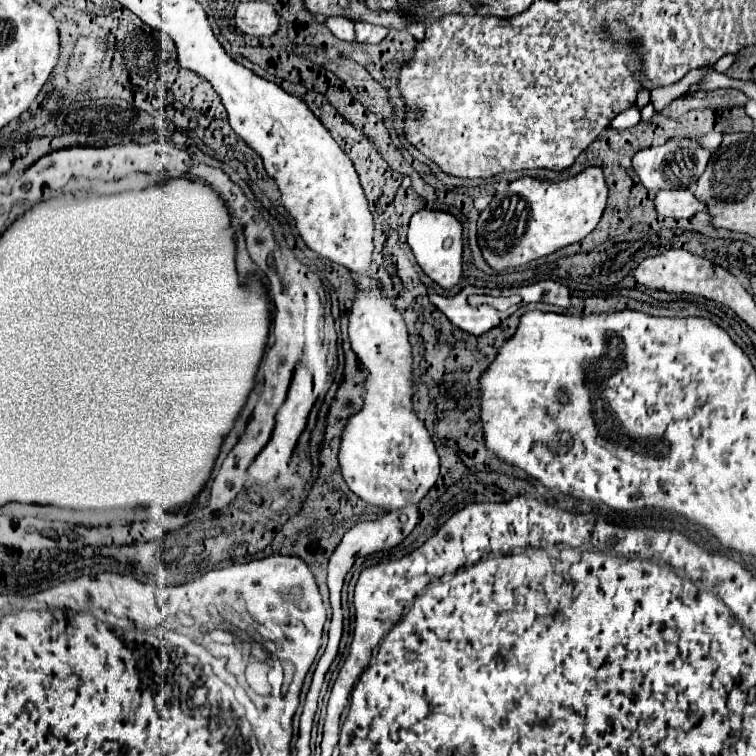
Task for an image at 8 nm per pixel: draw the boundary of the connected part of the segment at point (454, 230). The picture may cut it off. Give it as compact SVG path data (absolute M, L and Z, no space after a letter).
M420 209L412 215L408 225L408 245L414 251L414 257L422 271L440 287L450 289L458 283L462 275L462 253L464 253L464 241L462 241L462 223L448 211L430 211Z

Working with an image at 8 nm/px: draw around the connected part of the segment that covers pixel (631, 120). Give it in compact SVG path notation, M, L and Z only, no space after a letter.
M634 103L630 109L618 113L618 115L612 119L610 125L612 125L614 129L626 129L626 127L636 125L638 121L640 121L640 107Z

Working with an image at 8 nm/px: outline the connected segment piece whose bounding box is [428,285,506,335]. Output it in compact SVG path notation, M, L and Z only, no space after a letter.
M468 285L464 287L460 293L456 293L454 297L444 297L444 295L438 295L434 289L428 287L428 297L430 301L460 329L472 333L472 335L482 335L486 331L490 331L492 327L496 327L504 317L506 313L500 313L496 311L494 307L470 307L466 297L470 293L492 293L490 289L482 289L482 287L474 287L474 285Z

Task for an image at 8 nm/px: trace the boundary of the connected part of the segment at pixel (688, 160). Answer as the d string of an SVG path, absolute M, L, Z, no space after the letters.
M668 141L660 147L654 149L644 149L638 151L632 159L632 167L636 175L640 177L642 185L650 191L660 191L660 189L680 189L680 187L694 187L698 177L704 173L706 163L710 159L710 153L690 141L690 145L682 147L680 141Z

